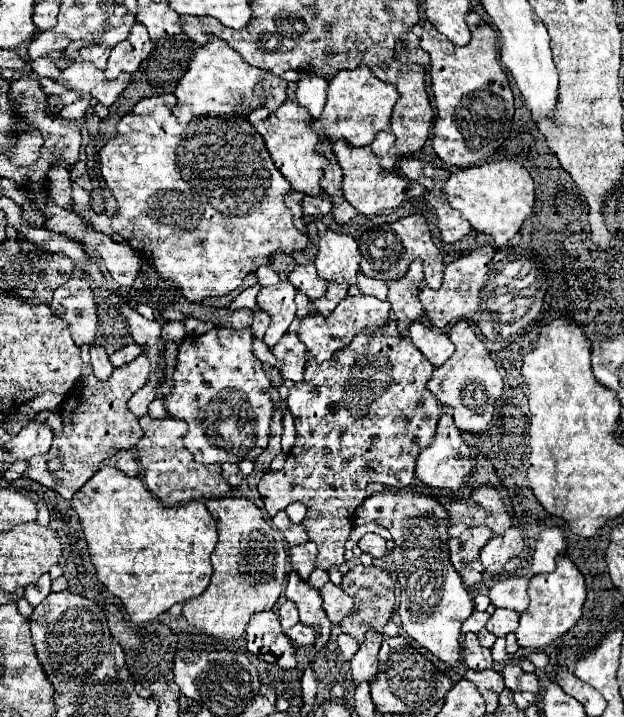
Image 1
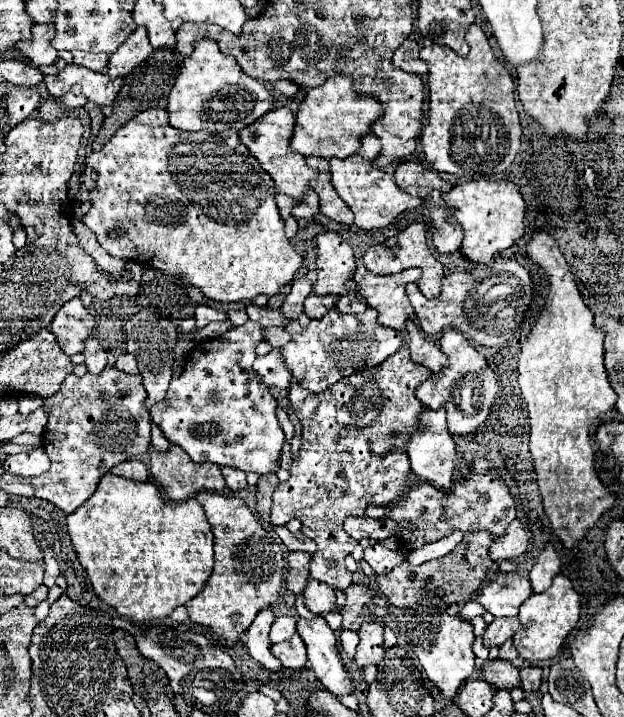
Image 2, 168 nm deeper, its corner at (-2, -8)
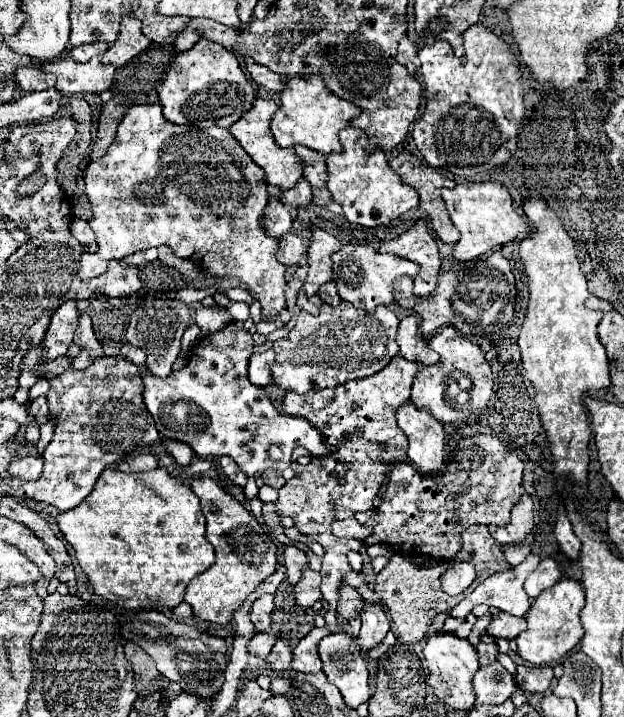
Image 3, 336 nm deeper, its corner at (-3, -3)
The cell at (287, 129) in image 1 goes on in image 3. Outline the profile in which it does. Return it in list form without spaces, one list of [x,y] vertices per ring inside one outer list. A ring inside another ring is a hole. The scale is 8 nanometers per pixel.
[[[255,99],[251,111],[247,111],[247,115],[243,115],[243,119],[239,119],[237,123],[233,123],[229,127],[231,135],[239,141],[239,145],[247,151],[247,155],[253,159],[253,163],[257,163],[263,171],[265,171],[265,183],[281,187],[281,189],[289,189],[295,185],[295,181],[301,179],[303,175],[303,167],[299,165],[299,159],[295,157],[293,149],[281,149],[275,139],[271,137],[269,131],[269,121],[271,115],[277,111],[277,103],[269,101],[269,99]]]

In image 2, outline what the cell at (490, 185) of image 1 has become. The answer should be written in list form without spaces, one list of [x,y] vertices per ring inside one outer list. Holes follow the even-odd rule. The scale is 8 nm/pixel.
[[[464,182],[456,184],[448,194],[442,194],[442,198],[454,208],[454,216],[464,228],[462,254],[476,264],[494,262],[500,252],[510,248],[524,234],[526,202],[514,182]]]

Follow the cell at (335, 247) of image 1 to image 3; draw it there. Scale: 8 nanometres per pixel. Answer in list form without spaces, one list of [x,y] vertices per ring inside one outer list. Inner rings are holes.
[[[313,229],[313,237],[307,249],[307,263],[309,263],[309,275],[303,283],[305,295],[315,295],[319,287],[327,281],[331,281],[331,253],[339,251],[341,243],[329,235],[323,229]]]

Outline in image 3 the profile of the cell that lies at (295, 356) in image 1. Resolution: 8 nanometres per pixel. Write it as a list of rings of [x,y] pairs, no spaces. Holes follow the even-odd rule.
[[[269,349],[265,353],[253,353],[249,357],[249,381],[257,387],[271,385],[271,365],[275,361],[275,351]]]

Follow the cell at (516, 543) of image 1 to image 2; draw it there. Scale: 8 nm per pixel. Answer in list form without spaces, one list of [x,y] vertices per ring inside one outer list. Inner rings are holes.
[[[514,520],[508,530],[506,530],[506,536],[502,538],[496,538],[490,546],[490,558],[498,564],[498,562],[504,562],[504,560],[514,560],[518,558],[520,554],[526,552],[526,546],[528,546],[528,538],[526,538],[526,532],[522,528],[522,524],[518,520]]]

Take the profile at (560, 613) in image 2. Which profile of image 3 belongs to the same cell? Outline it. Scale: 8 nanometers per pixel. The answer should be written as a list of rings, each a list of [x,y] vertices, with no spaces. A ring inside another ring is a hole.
[[[561,579],[547,591],[543,591],[529,613],[527,619],[527,631],[523,631],[517,637],[517,651],[529,665],[549,665],[551,661],[557,661],[565,657],[569,651],[573,651],[581,639],[583,639],[583,627],[579,621],[579,613],[585,607],[585,591],[581,583],[573,579]]]

